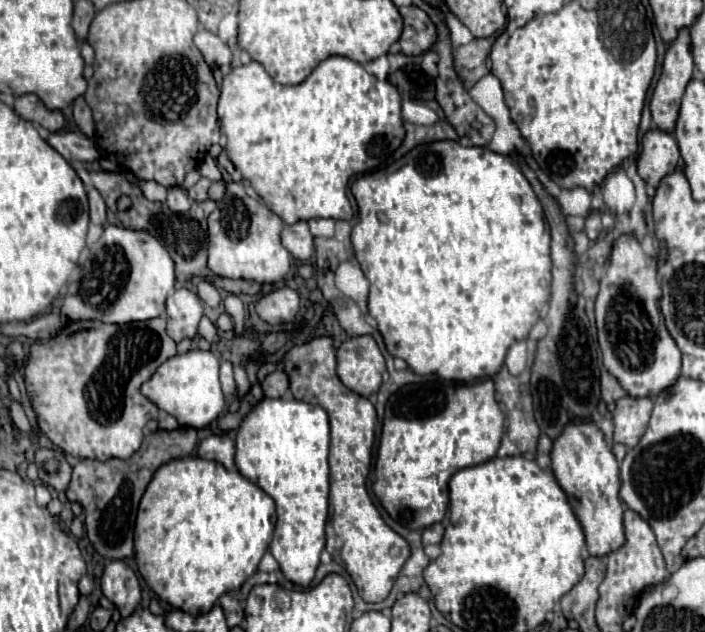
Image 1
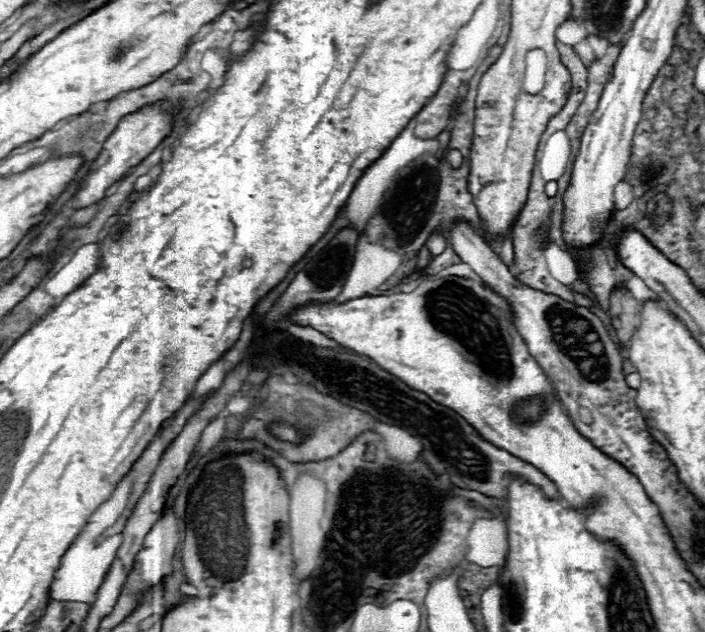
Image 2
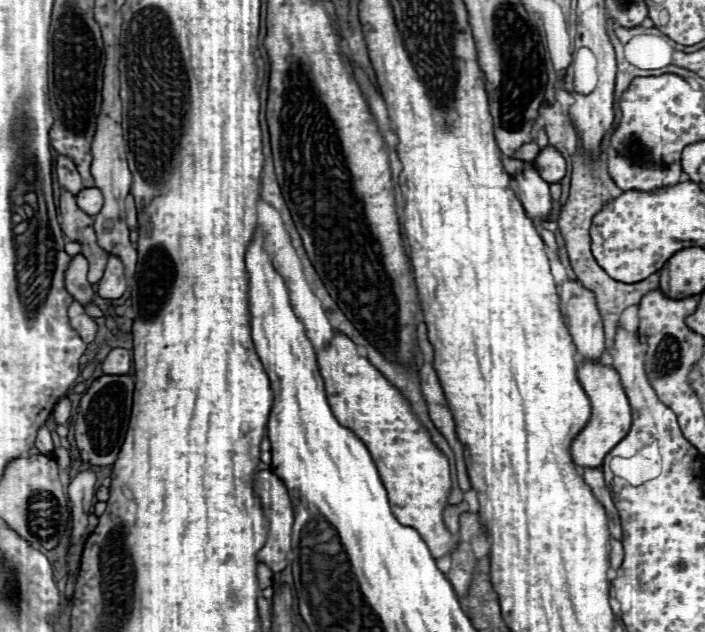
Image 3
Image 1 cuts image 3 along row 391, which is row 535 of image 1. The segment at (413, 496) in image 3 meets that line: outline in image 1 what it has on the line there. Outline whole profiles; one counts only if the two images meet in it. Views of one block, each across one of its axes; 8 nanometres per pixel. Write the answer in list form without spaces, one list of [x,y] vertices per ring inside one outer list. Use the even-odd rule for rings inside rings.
[[[312,338],[300,346],[294,346],[284,356],[284,372],[290,378],[290,392],[296,400],[316,404],[328,412],[330,418],[330,506],[328,506],[328,522],[326,522],[326,550],[338,562],[346,568],[346,572],[352,576],[358,594],[366,602],[380,602],[388,596],[400,568],[408,560],[408,542],[400,538],[396,532],[386,526],[386,522],[380,518],[380,512],[372,504],[368,490],[366,490],[366,476],[370,470],[370,458],[372,458],[372,444],[374,444],[374,424],[376,424],[376,410],[370,404],[368,398],[348,390],[338,374],[336,374],[336,350],[332,344],[332,338]]]

